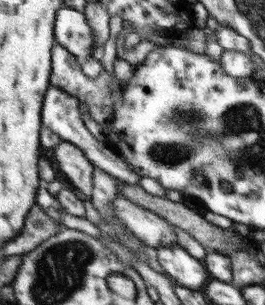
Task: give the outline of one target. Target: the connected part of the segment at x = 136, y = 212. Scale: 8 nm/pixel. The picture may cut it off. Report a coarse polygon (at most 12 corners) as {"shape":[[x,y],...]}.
{"shape":[[117,194],[116,216],[145,245],[177,244],[166,219]]}

